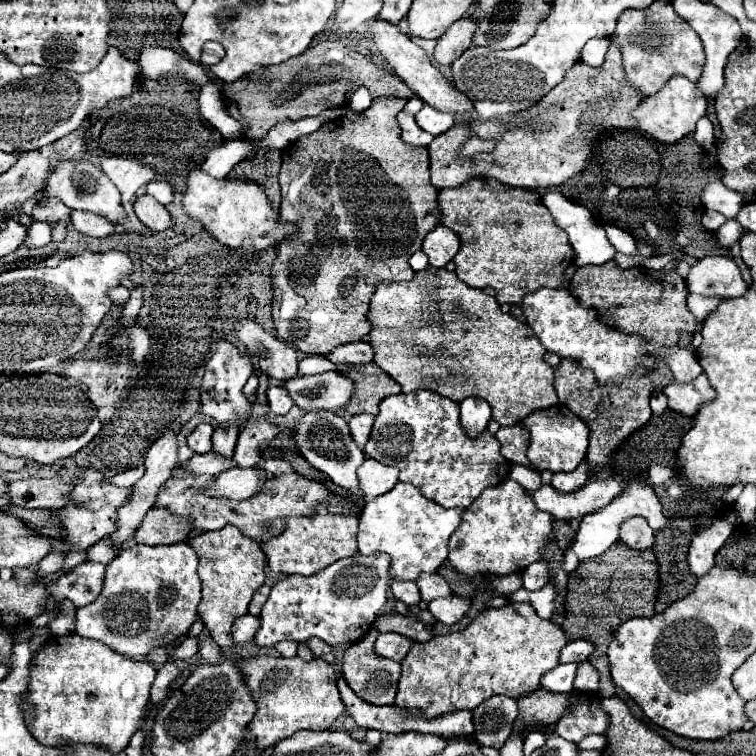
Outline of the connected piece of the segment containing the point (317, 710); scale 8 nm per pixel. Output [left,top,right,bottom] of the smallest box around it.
[239,657,343,749]

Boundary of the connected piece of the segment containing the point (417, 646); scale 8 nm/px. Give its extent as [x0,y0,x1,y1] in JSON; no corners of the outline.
[395,603,567,719]

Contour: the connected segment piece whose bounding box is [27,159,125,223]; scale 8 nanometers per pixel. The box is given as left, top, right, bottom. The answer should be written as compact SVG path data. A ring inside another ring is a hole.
M63 159L59 161L51 171L45 181L45 187L27 203L29 205L45 205L49 199L61 199L69 209L83 209L83 211L93 211L113 223L119 223L125 217L125 211L121 207L121 197L117 187L111 183L111 179L93 163L89 161L77 161L77 159Z

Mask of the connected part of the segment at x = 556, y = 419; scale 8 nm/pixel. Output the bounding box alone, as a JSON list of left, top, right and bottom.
[521,405,589,473]

